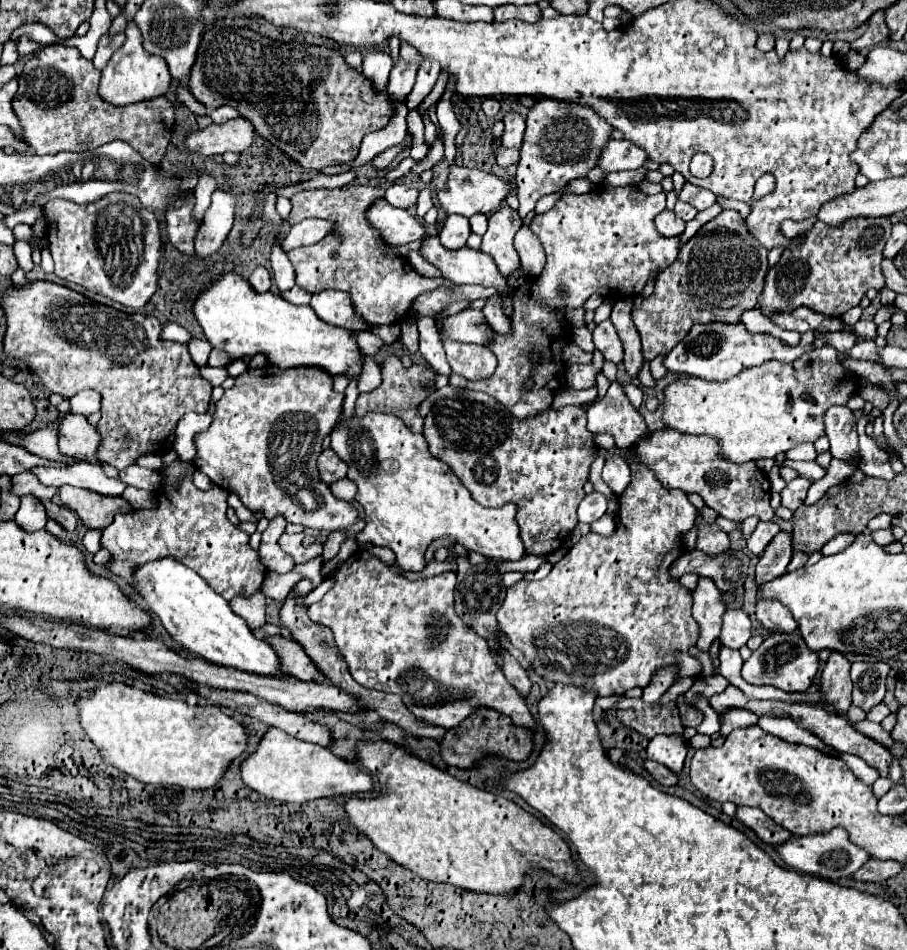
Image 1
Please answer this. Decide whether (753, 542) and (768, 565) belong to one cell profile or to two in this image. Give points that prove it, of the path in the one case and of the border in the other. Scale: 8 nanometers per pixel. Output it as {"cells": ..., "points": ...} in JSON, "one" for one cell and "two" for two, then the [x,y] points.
{"cells":"two","points":[[760,556],[764,552],[764,549],[772,542],[772,539],[781,530]]}

